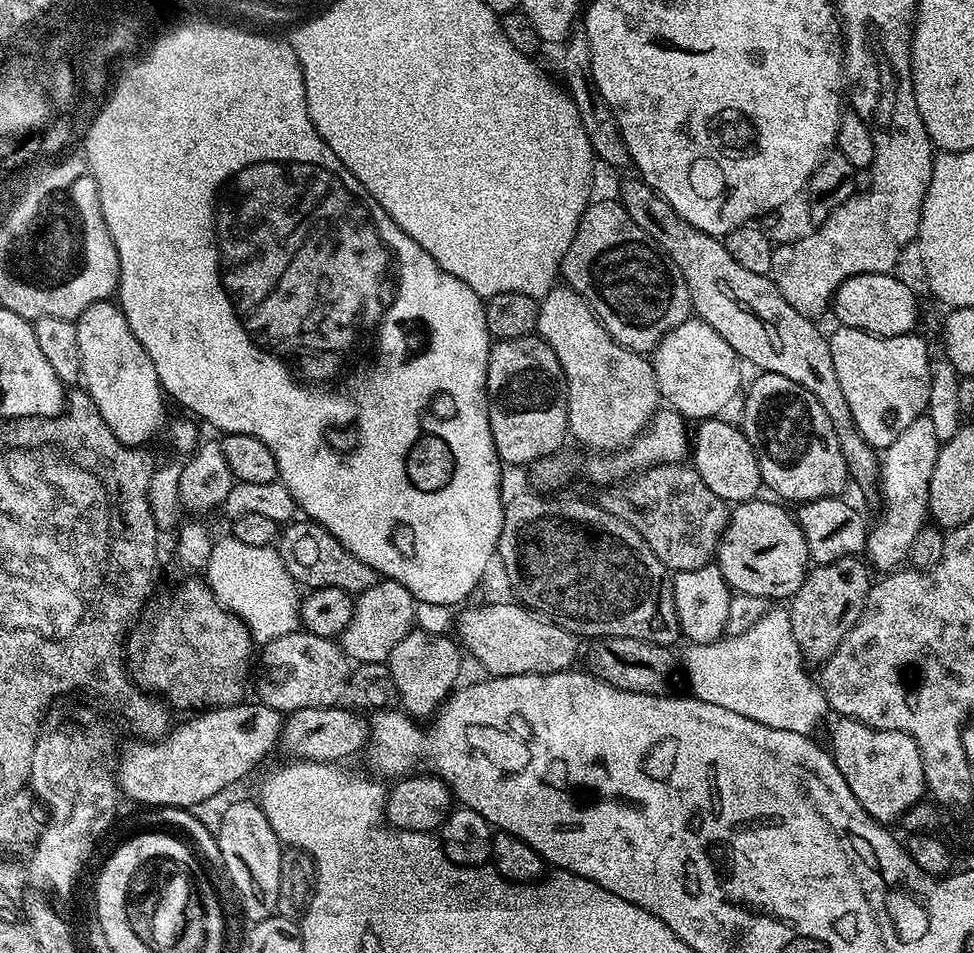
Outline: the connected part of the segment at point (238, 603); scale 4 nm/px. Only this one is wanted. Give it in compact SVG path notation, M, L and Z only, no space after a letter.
M213 544L212 549L216 556L210 554L208 559L208 589L222 607L248 627L253 641L267 642L300 628L302 592L275 547L218 548Z

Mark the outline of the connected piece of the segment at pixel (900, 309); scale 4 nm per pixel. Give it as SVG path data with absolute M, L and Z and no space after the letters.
M858 274L842 286L838 286L832 297L831 311L836 311L839 323L846 328L862 330L875 336L906 336L917 331L916 319L920 308L916 305L916 296L908 284L903 284L896 274Z

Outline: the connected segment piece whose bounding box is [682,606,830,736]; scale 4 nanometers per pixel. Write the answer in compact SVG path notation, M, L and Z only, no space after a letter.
M769 607L768 613L755 626L750 626L746 634L728 636L709 644L689 643L687 647L684 656L682 652L682 676L684 672L688 679L687 691L697 700L710 702L710 706L734 710L734 714L762 722L762 726L774 726L774 730L794 730L794 734L803 736L812 736L820 719L829 715L830 709L824 692L813 677L812 680L808 677L809 669L805 667L804 655L798 650L798 642L794 642L794 630L790 626L787 607Z

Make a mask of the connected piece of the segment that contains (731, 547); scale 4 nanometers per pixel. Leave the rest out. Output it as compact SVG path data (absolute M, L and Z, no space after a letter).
M764 499L748 500L745 504L737 504L731 509L728 525L716 548L714 563L722 570L722 578L732 592L758 594L769 602L784 602L797 592L810 571L808 547L795 515L791 511L787 512L783 503Z

